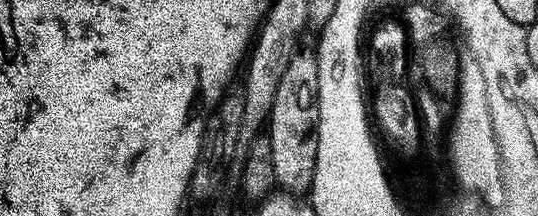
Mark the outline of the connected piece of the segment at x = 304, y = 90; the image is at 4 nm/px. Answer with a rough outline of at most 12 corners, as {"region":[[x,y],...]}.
{"region":[[297,50],[266,124],[276,181],[311,188],[318,61]]}

